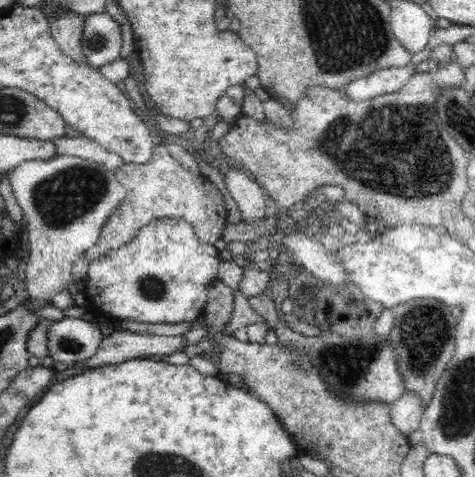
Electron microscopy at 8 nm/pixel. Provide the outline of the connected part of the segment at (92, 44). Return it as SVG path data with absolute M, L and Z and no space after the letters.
M108 12L88 15L81 40L86 64L99 70L120 58L121 37L121 26Z

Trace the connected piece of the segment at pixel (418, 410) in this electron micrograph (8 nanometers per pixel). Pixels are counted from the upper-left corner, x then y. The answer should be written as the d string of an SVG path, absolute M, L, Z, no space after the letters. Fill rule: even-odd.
M404 392L390 412L390 423L398 430L398 435L408 436L414 432L422 418L422 403L416 395Z

